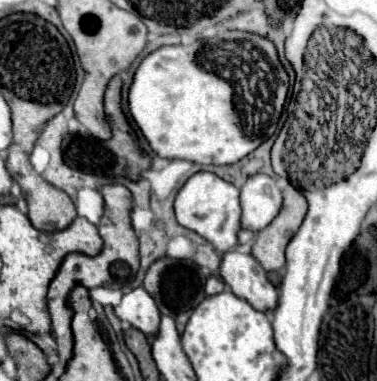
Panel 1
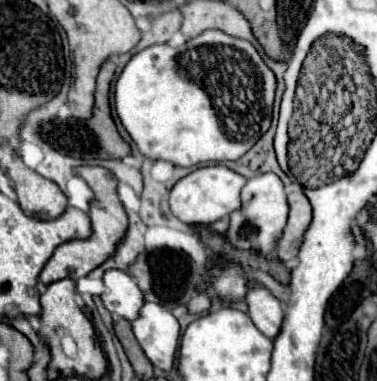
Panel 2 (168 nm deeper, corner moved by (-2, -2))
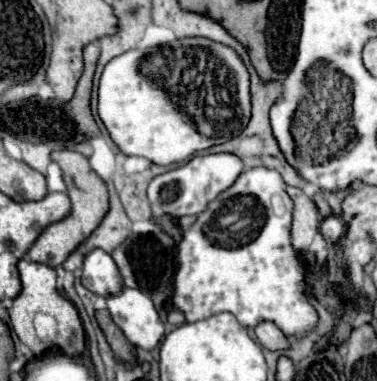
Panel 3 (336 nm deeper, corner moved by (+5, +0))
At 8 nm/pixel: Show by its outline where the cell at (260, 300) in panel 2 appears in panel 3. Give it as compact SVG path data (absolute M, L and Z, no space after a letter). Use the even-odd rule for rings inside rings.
M270 320L266 322L260 322L256 328L254 328L254 334L258 338L258 342L268 348L268 350L284 350L288 346L286 342L286 336L280 332L280 328L276 328L276 324L272 324Z

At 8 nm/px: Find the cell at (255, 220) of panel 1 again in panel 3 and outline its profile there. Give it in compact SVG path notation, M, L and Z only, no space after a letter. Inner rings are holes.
M250 168L250 170L244 170L238 180L226 190L222 192L214 202L208 204L208 208L198 216L198 220L192 224L190 230L186 230L182 234L182 242L178 244L178 274L174 278L174 296L172 296L172 302L178 310L182 310L186 314L186 322L198 322L198 320L204 320L204 318L210 318L214 314L220 314L220 312L230 312L238 318L238 322L242 326L248 326L248 328L254 328L258 322L262 320L272 320L284 334L306 334L318 320L316 316L316 310L306 302L308 296L304 294L304 266L302 262L296 258L296 252L292 250L290 246L290 224L292 224L292 200L290 196L286 194L286 184L282 180L282 176L276 172L276 170L270 170L270 168Z

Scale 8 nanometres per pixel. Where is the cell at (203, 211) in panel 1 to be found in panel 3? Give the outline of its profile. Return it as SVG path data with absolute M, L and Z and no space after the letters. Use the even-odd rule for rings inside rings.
M234 154L196 156L182 168L156 176L148 186L148 198L150 198L154 212L162 212L174 218L188 216L188 214L200 214L220 192L226 192L236 182L240 172L244 172L244 164Z

